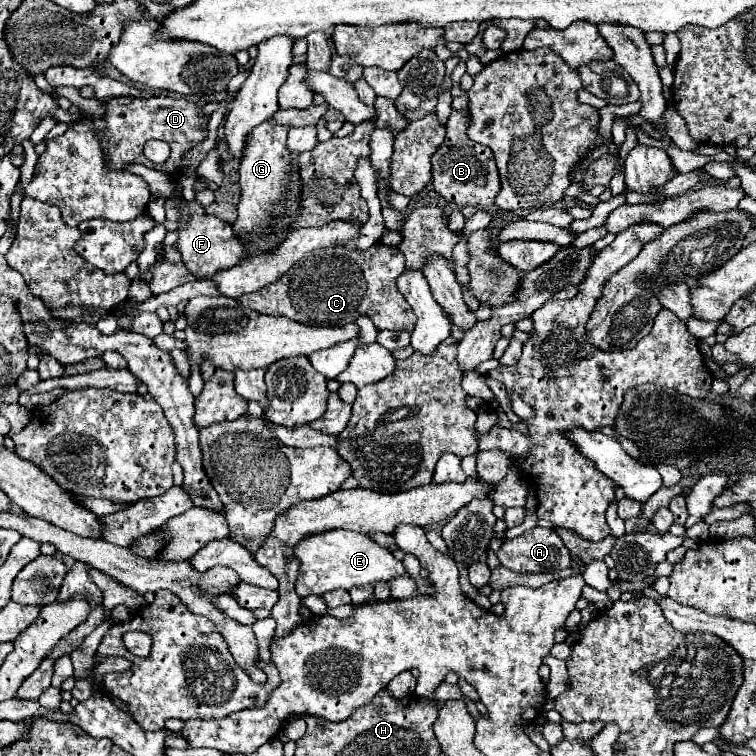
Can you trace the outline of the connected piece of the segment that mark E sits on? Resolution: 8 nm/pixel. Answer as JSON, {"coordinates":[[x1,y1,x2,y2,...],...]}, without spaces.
{"coordinates":[[325,531,315,533,313,537,305,537,295,547,295,555,299,561,295,593,299,597,307,597,311,593,323,595,325,591,333,589,375,585,377,581,391,581,393,577,405,573,403,563,397,561,389,549,377,545,367,535,355,531]]}

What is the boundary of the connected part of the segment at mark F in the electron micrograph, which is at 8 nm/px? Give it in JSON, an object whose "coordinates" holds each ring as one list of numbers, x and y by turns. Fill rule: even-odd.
{"coordinates":[[181,201,181,211,183,211,183,217,181,217,179,229,177,229,179,231,179,241,175,245,179,247,185,265,191,269,191,273,197,279,211,279,219,269,229,269,229,267,239,263,239,259,245,253,245,245,233,233,233,227,227,221,205,215,203,207,197,201,193,201,191,205],[189,215,191,215,191,221,187,221]]}

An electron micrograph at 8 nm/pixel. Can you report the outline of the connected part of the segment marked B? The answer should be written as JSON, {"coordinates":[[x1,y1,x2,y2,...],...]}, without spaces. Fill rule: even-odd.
{"coordinates":[[453,111,447,121,447,135,439,151,433,155,433,185,435,191,445,197,447,201,455,203,457,207,473,205,473,207,489,207,493,205,497,193,499,193,499,173,493,159,493,153,489,147,483,147,479,143,473,143,467,137,469,127,469,115,461,111]]}

